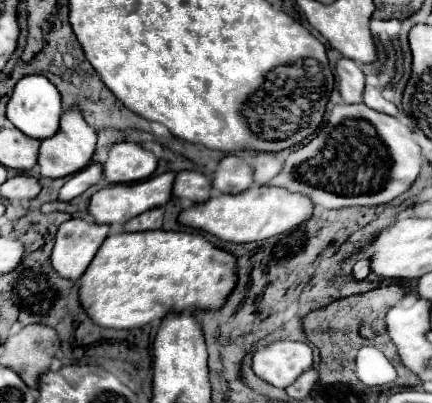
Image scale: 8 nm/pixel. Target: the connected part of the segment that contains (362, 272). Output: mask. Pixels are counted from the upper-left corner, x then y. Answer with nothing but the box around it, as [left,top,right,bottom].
[352,259,370,280]

